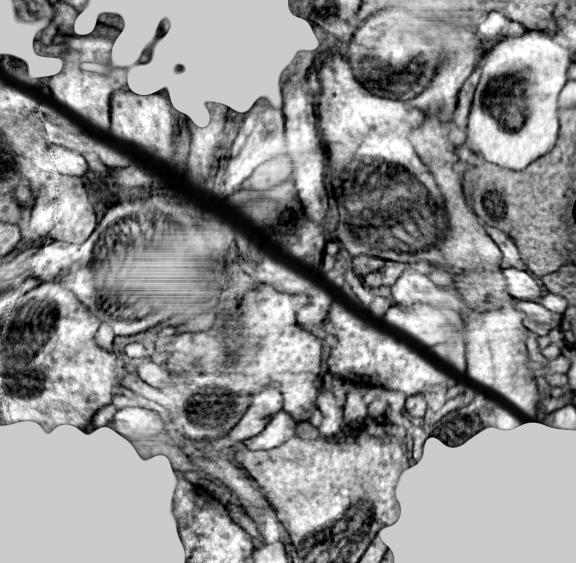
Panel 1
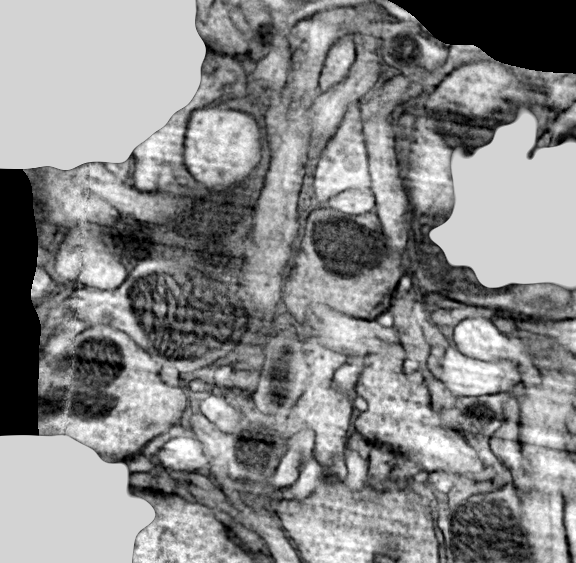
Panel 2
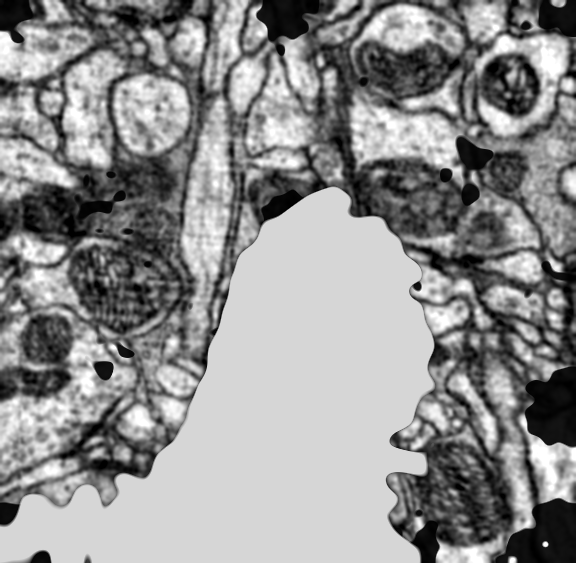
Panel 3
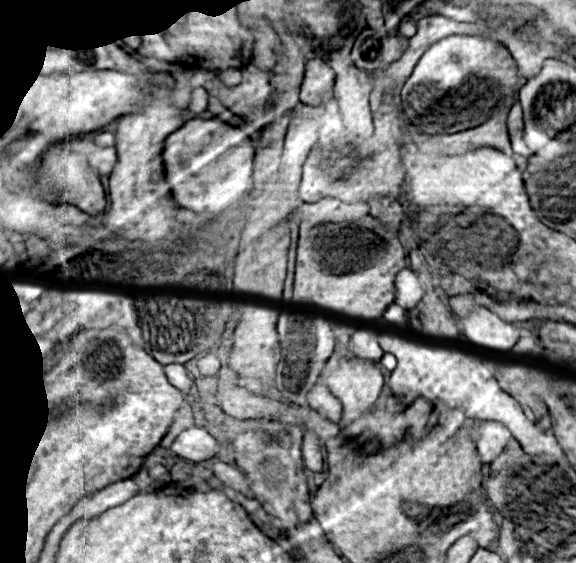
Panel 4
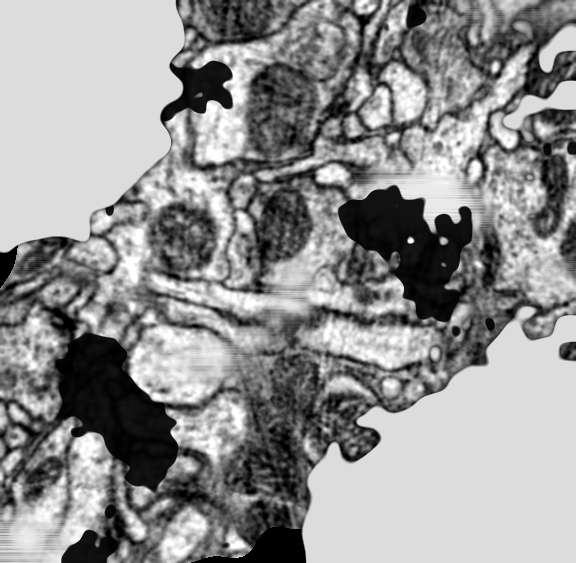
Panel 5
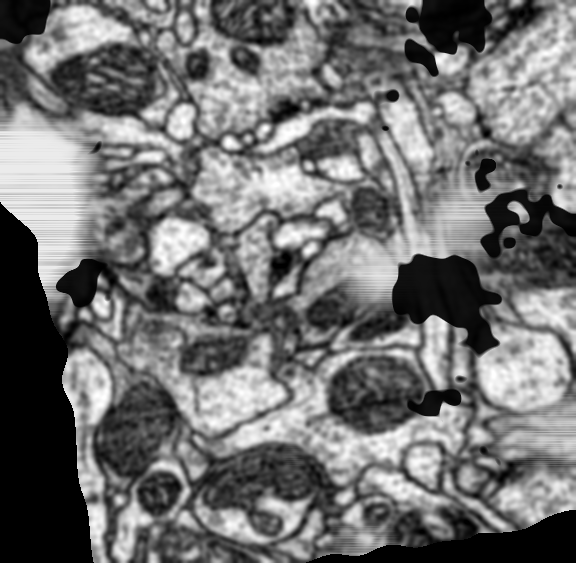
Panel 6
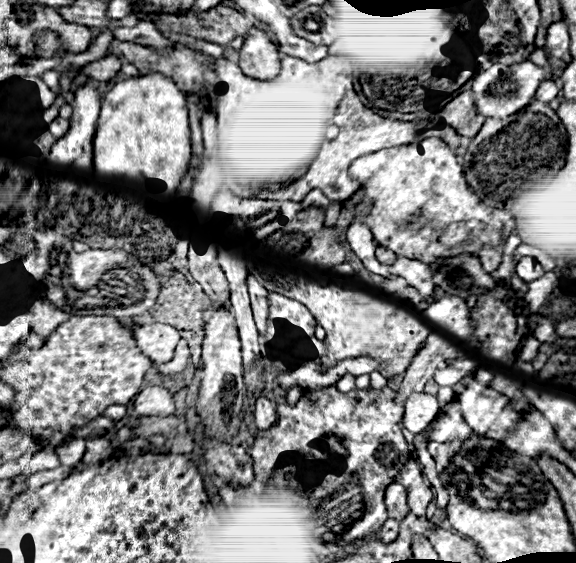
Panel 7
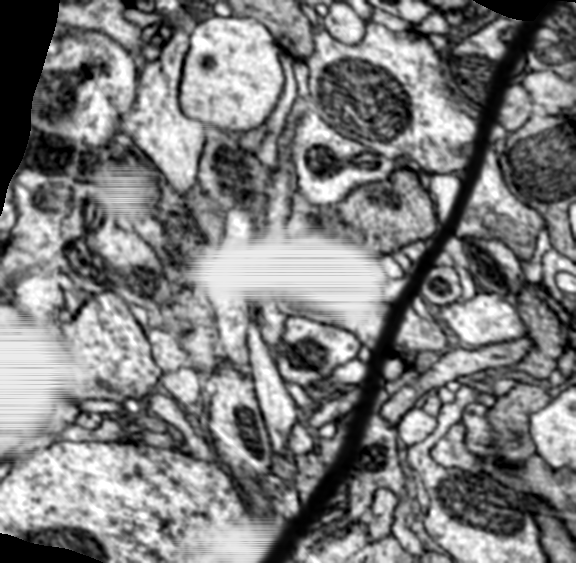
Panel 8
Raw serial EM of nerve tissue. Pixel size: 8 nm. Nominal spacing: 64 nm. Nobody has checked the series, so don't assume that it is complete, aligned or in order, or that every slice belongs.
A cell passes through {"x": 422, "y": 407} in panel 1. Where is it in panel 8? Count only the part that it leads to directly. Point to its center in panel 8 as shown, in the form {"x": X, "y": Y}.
{"x": 414, "y": 428}

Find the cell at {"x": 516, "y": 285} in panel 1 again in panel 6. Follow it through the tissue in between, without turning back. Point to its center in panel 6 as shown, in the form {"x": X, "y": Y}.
{"x": 100, "y": 304}

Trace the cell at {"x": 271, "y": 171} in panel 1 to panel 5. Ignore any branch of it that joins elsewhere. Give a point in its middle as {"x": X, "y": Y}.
{"x": 246, "y": 262}

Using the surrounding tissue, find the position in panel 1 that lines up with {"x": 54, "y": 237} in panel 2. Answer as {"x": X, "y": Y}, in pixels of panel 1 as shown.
{"x": 29, "y": 193}

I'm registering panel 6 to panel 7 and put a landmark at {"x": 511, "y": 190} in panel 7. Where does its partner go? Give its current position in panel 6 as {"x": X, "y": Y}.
{"x": 136, "y": 395}

